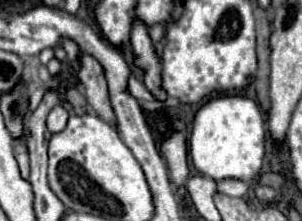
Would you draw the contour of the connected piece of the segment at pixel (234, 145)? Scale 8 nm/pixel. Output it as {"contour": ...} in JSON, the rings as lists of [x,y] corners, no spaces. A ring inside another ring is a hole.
{"contour":[[[239,95],[211,99],[195,113],[189,145],[193,165],[199,173],[215,181],[253,181],[261,171],[265,155],[265,117],[253,99]]]}

